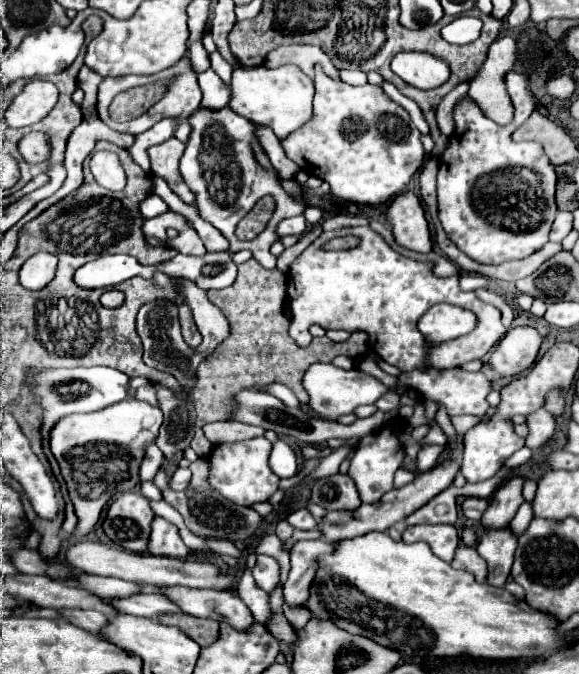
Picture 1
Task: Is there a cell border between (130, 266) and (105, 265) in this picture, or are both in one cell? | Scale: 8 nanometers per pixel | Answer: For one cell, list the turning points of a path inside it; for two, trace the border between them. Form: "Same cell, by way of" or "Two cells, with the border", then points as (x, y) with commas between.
Same cell, by way of (129, 267)

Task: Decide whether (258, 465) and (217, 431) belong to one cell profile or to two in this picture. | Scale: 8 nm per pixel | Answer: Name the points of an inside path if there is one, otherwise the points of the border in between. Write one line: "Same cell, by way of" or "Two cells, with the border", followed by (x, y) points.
Two cells, with the border (213, 445), (221, 444), (222, 442), (239, 442), (240, 440), (249, 440), (250, 438), (263, 437)

